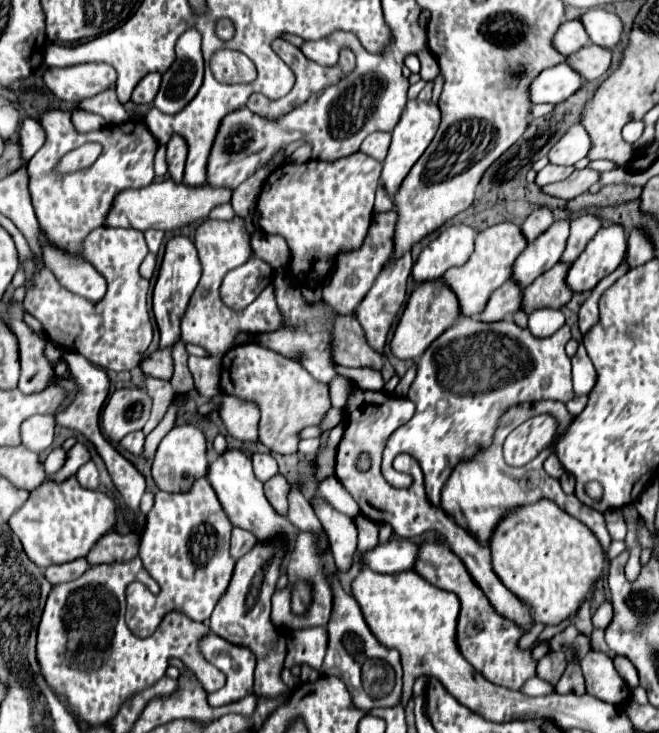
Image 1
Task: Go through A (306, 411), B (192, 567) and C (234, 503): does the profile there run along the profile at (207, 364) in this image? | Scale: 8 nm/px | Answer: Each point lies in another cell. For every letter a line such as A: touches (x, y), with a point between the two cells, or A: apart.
A: touches (220, 376)
B: apart
C: apart

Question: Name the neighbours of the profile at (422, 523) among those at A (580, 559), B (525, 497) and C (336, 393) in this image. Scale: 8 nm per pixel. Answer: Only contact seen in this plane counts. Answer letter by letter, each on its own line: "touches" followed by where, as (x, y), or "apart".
A: touches (506, 587)
B: touches (461, 526)
C: touches (346, 396)

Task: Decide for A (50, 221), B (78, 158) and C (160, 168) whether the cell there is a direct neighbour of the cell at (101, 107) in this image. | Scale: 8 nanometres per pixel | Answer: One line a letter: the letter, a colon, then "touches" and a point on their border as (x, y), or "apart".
A: touches (117, 123)
B: apart
C: apart

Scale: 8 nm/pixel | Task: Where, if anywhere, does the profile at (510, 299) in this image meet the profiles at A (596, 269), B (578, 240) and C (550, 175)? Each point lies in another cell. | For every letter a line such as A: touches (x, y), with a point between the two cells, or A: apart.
A: apart
B: apart
C: apart

